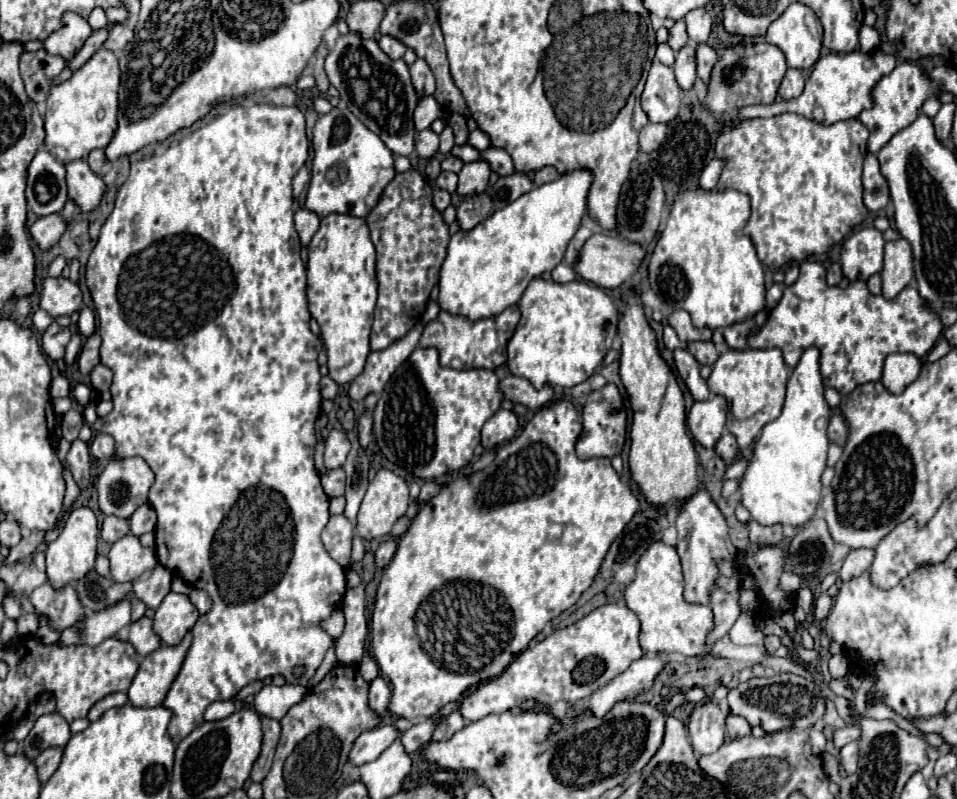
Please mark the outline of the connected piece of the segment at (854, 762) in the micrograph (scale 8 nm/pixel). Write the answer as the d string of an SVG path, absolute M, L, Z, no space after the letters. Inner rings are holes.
M856 742L846 744L844 748L840 748L840 764L848 774L854 774L858 768L858 748Z

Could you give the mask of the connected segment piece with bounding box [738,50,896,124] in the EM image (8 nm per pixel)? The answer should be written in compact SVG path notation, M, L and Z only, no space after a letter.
M854 50L850 54L826 54L822 56L816 64L814 70L806 82L806 88L802 92L800 98L796 100L788 100L788 102L774 102L768 106L748 106L738 110L740 118L766 118L766 116L776 116L786 112L798 112L810 120L814 120L814 110L822 108L824 112L824 124L828 122L826 114L832 114L832 122L838 120L850 120L850 118L858 118L858 114L866 108L872 108L872 88L876 84L876 80L880 80L884 74L892 72L892 68L896 66L896 56L892 54L884 54L882 50L876 50L872 54L864 54L860 50Z

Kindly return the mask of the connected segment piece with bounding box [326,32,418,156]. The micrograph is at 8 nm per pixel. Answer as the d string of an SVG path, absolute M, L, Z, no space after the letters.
M350 32L340 36L334 50L326 56L326 74L330 84L338 88L348 110L376 132L396 156L409 156L414 152L416 130L412 124L412 112L418 104L418 96L412 88L404 60L388 60L376 40L362 40Z

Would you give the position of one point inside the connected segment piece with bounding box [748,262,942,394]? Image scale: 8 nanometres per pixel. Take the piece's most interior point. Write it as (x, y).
(855, 330)

